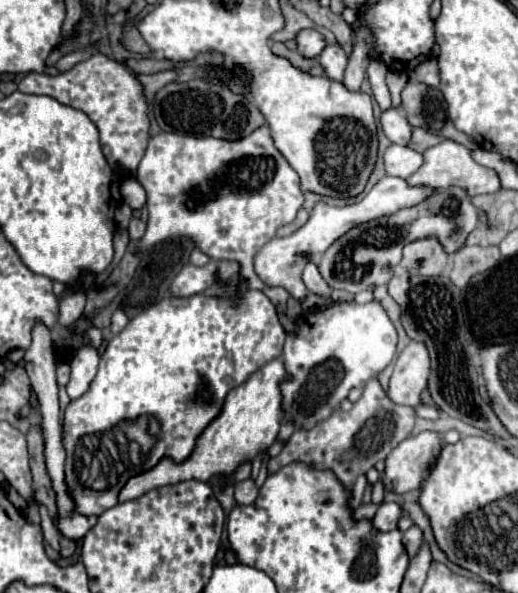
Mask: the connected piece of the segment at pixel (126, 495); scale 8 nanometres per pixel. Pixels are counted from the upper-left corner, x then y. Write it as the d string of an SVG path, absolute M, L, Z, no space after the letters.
M274 358L266 362L262 368L258 368L256 372L252 372L244 384L228 392L220 418L216 418L216 422L212 422L204 430L204 434L198 438L196 450L192 458L188 458L188 462L182 462L180 466L176 466L174 462L168 462L168 458L164 458L164 462L148 470L148 474L130 478L128 486L124 486L124 490L120 492L120 502L140 498L140 494L146 494L152 488L178 484L192 478L210 482L216 474L232 474L232 470L236 470L244 460L252 460L260 450L266 450L276 440L280 422L284 418L280 384L286 380L290 380L290 376L284 368L282 358Z

